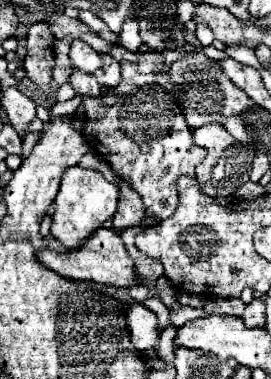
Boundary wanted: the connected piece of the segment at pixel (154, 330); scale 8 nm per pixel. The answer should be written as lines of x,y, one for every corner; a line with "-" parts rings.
143,304
127,306
127,324
137,350
145,352
159,346
159,318

